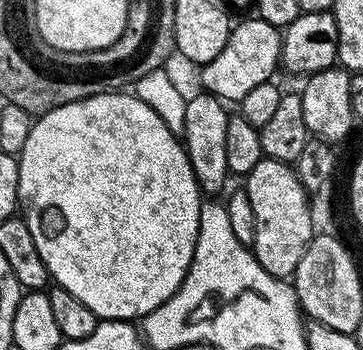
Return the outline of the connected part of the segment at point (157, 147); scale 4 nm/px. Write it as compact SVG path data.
M101 93L92 95L89 99L79 99L70 105L62 105L58 109L48 111L33 122L30 137L26 137L26 145L20 150L18 162L18 200L26 225L30 225L30 234L34 237L34 245L38 245L38 254L46 261L46 269L51 282L57 287L66 289L66 293L74 293L82 305L87 305L94 312L97 320L130 319L143 320L158 305L162 305L180 287L186 277L190 261L194 257L194 245L198 241L200 228L200 205L202 192L200 184L188 160L183 142L164 124L164 119L148 103L128 95L132 93L116 93L107 95Z

